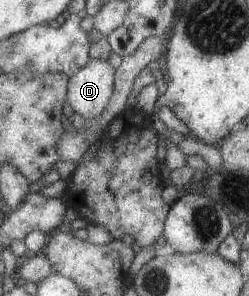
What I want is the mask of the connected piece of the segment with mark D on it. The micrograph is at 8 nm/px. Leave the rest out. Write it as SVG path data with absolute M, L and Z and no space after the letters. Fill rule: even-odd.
M94 60L69 77L68 103L74 115L94 119L108 106L112 96L114 69L107 61Z

